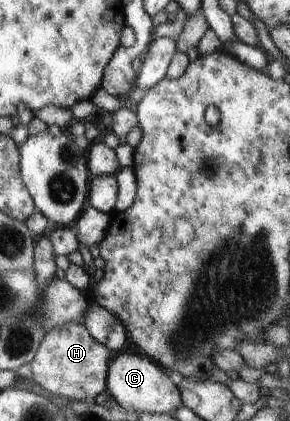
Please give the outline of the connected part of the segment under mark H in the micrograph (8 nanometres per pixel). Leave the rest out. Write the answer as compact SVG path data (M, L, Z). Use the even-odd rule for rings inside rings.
M70 324L47 333L34 359L30 362L32 378L41 388L50 392L50 396L67 396L73 401L94 400L107 388L107 377L111 352L97 342L85 325Z

